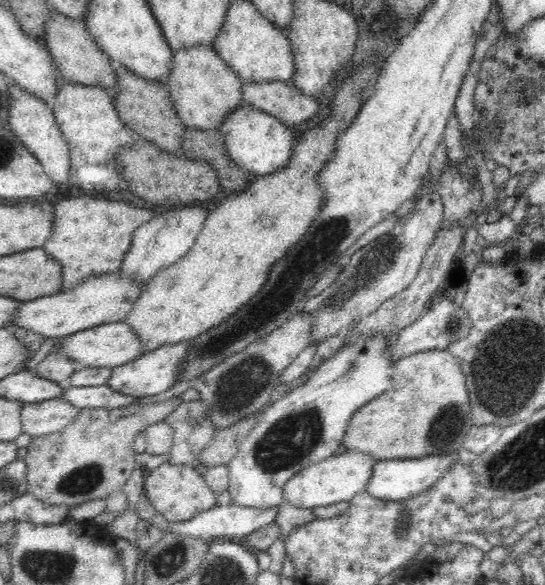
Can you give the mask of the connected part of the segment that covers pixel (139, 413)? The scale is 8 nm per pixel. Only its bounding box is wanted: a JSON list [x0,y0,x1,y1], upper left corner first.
[23,397,180,508]

